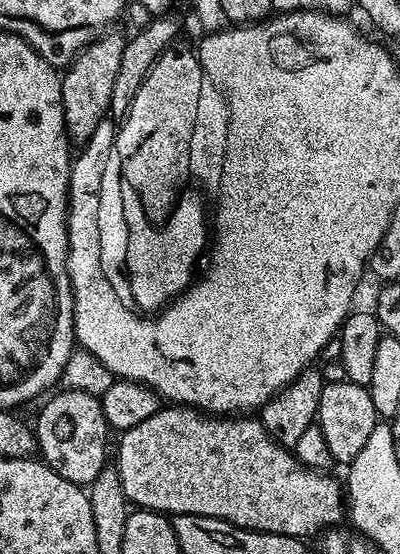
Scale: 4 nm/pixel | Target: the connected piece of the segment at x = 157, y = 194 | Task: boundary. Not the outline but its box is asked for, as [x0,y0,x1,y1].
[117,48,201,215]

